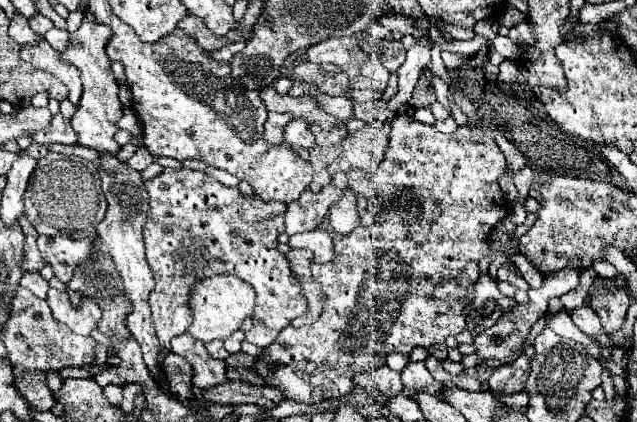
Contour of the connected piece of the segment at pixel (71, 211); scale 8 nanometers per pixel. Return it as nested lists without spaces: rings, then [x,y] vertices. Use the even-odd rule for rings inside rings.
[[[48,152],[34,168],[30,184],[24,194],[24,206],[26,206],[24,214],[40,234],[46,236],[66,234],[72,240],[96,236],[96,226],[104,220],[108,208],[104,192],[100,188],[96,166],[84,158],[64,156],[58,152]]]

